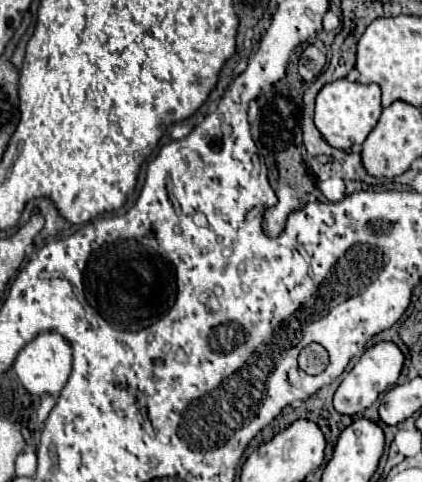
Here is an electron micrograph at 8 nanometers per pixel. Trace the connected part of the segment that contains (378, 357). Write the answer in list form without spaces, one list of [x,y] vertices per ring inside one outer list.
[[[378,342],[378,344],[370,346],[360,356],[356,366],[344,374],[344,380],[340,382],[340,386],[334,394],[334,408],[340,414],[350,414],[350,416],[360,414],[364,408],[372,406],[372,402],[380,396],[380,392],[384,392],[386,388],[396,384],[402,366],[404,366],[404,354],[394,342]]]

